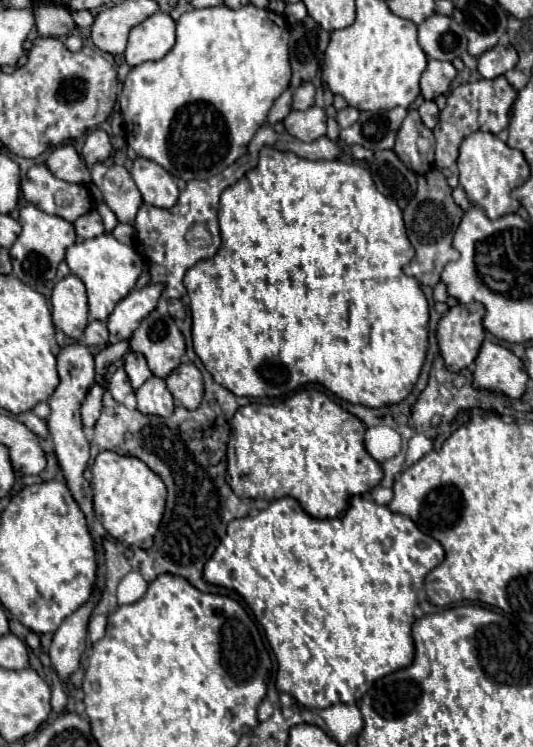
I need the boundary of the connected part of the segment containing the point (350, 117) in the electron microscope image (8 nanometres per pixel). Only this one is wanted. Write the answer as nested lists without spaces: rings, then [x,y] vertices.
[[[346,106],[344,110],[338,112],[338,124],[340,124],[340,128],[348,128],[348,126],[352,126],[354,122],[358,121],[358,116],[360,116],[360,112],[358,112],[356,108]]]

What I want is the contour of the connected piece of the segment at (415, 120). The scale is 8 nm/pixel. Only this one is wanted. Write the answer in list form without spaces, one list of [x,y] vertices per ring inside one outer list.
[[[408,110],[404,124],[394,144],[396,156],[404,160],[406,168],[412,168],[418,176],[428,172],[434,164],[434,134],[428,130],[416,110]]]

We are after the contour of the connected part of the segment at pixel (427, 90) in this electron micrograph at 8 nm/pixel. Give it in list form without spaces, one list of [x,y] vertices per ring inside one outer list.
[[[428,60],[428,66],[420,78],[420,90],[426,100],[434,100],[440,94],[446,94],[450,82],[454,80],[456,70],[450,62],[442,60]]]

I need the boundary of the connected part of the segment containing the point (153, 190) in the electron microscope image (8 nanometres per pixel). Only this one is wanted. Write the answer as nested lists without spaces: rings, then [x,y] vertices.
[[[138,156],[132,166],[132,180],[136,182],[142,200],[158,208],[172,208],[178,200],[178,186],[174,178],[154,160]]]

